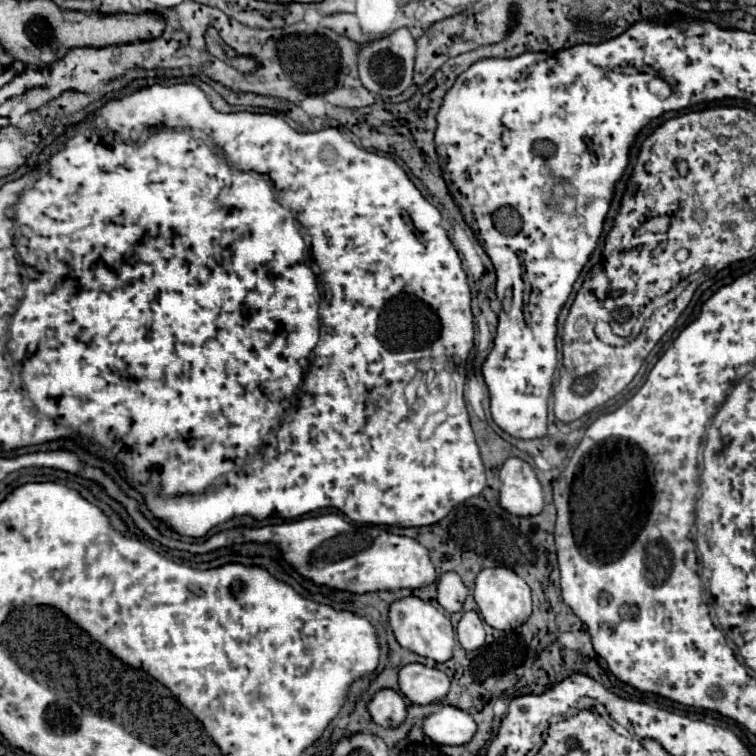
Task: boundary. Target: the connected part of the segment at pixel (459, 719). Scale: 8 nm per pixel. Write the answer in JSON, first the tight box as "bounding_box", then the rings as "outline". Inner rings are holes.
{"bounding_box":[422,705,476,745],"outline":[[[440,705],[434,713],[424,717],[422,731],[438,745],[462,745],[476,733],[476,723],[458,707]]]}

